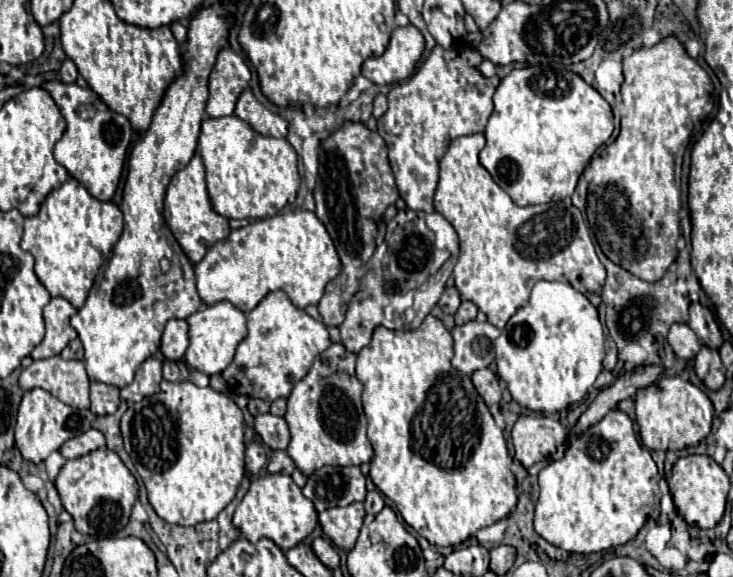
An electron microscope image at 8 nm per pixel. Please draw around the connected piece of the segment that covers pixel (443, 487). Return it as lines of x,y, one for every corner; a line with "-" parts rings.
428,315
422,323
422,327
418,331
390,331
384,327
378,327
372,335
372,341
368,347
364,347
358,353
358,363
356,363
356,375
364,385
362,391
362,403
364,403
364,413
368,419
368,439
374,447
374,457
370,463
370,479
374,481
374,485
390,499
396,503
396,509
400,511
400,515
404,517
404,521
422,537
426,537
432,545
438,547
454,547
464,543
466,539
470,539
478,529
484,529
504,517
510,515
510,511
516,507
518,503
518,491
516,491
516,479
510,471
512,465
512,457
508,455
506,449
506,441
502,435
502,429
496,425
492,413
488,411
484,399
478,395
478,391
472,385
472,379
464,373
460,373
458,369
452,367
450,359
454,355
452,349
452,335
450,331
444,327
444,323
432,315

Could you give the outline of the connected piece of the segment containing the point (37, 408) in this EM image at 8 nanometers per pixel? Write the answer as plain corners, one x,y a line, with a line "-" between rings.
32,389
32,391
24,393
20,409
18,409
16,447
20,449
24,459
28,459
32,463
40,463
52,451
58,451
64,441
92,429
94,419
96,419
96,415
90,409
74,409
44,389

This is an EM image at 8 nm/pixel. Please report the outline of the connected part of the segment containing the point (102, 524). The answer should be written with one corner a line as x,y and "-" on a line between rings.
106,447
66,461
56,477
56,489
64,509
74,517
76,529
94,537
112,537
118,533
128,523
130,509
138,497
134,475
126,469
122,459

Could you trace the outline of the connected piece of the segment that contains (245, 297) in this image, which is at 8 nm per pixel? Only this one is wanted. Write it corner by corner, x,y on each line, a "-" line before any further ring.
300,209
234,229
224,241
212,245
194,269
200,299
206,305
230,301
248,313
270,291
284,291
300,309
316,305
324,287
340,273
340,259
322,221
312,211

